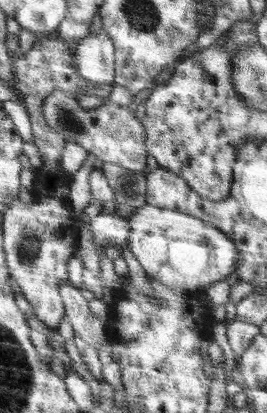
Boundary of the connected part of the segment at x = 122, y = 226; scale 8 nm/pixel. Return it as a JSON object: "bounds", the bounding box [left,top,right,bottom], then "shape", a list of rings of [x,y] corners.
{"bounds":[90,212,130,248],"shape":[[[101,212],[90,220],[90,231],[94,237],[94,244],[104,248],[122,248],[127,243],[130,226],[126,217]]]}

